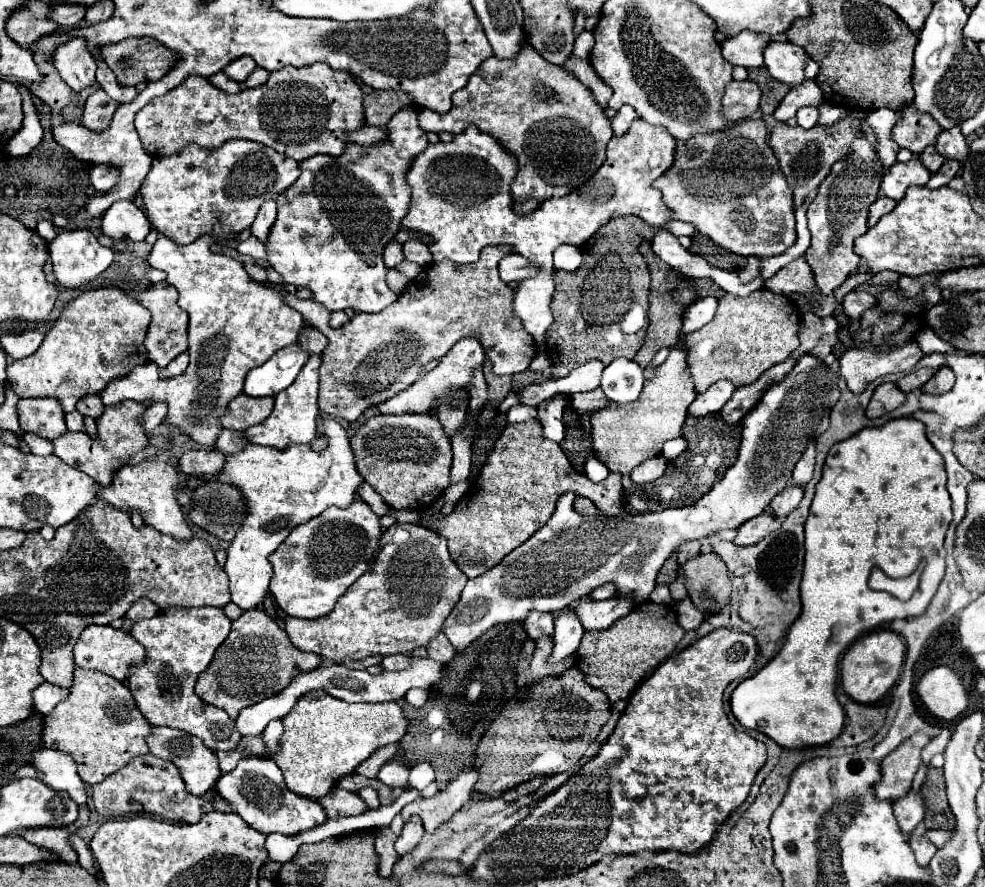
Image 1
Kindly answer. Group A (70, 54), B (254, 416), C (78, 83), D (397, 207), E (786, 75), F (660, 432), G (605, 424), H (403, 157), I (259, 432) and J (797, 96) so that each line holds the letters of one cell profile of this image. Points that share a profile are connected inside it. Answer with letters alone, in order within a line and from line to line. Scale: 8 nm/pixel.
A C
B
D H
E
F G
I
J

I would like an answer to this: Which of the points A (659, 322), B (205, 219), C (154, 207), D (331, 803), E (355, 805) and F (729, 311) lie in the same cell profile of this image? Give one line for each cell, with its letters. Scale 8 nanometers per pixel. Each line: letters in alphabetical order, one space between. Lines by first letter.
A
B C
D E
F

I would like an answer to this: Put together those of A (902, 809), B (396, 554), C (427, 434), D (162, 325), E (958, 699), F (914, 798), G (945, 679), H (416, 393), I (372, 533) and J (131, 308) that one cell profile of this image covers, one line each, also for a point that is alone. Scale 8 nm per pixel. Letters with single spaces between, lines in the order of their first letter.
A F
B
C
D
E G
H
I
J

